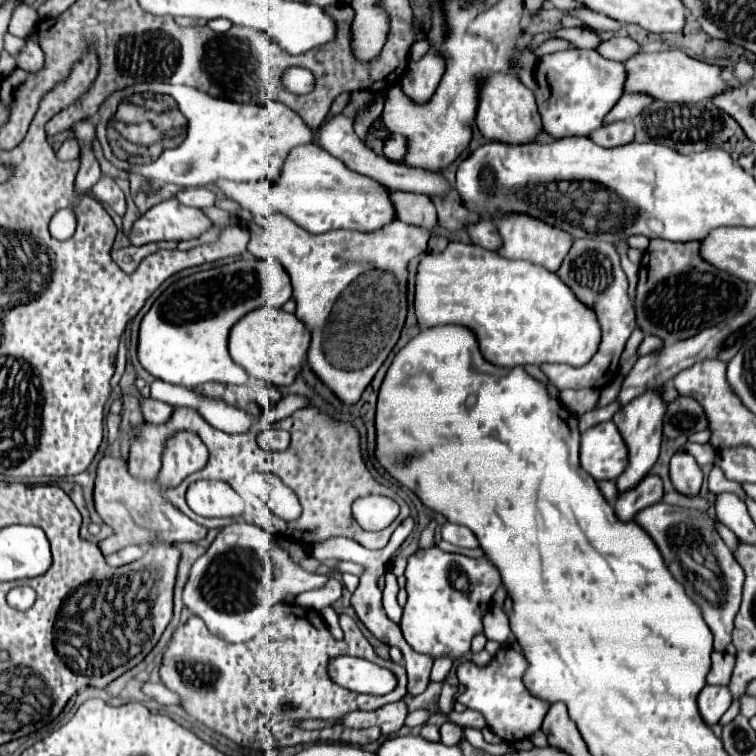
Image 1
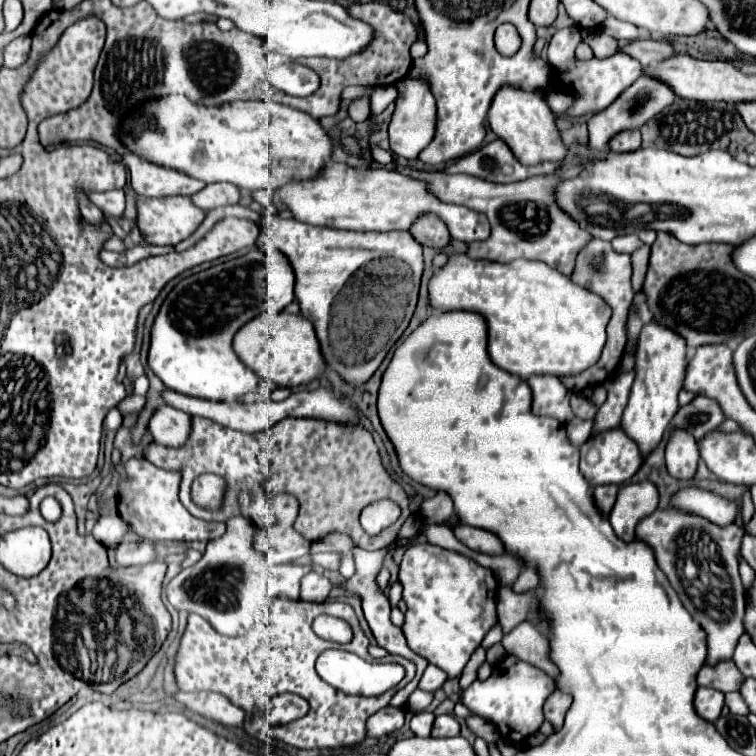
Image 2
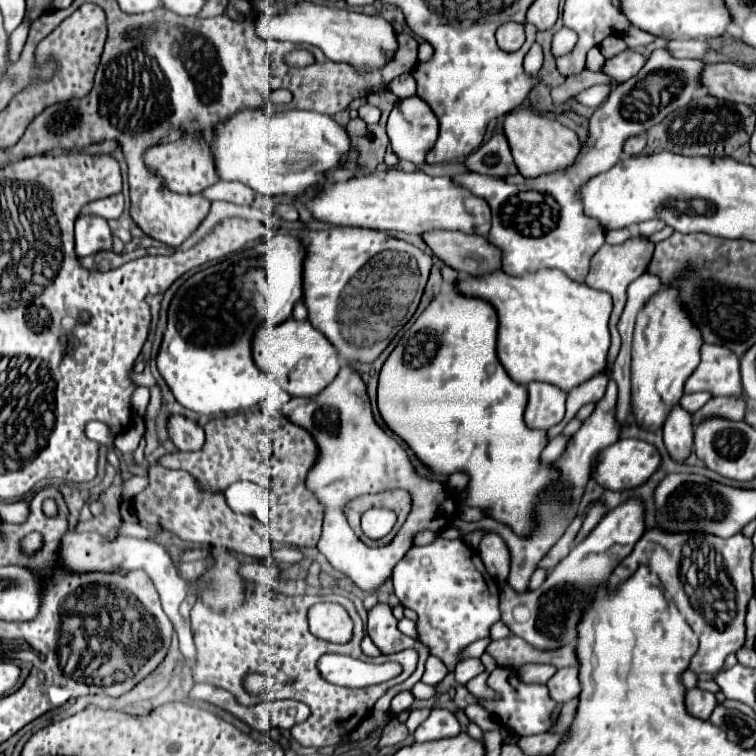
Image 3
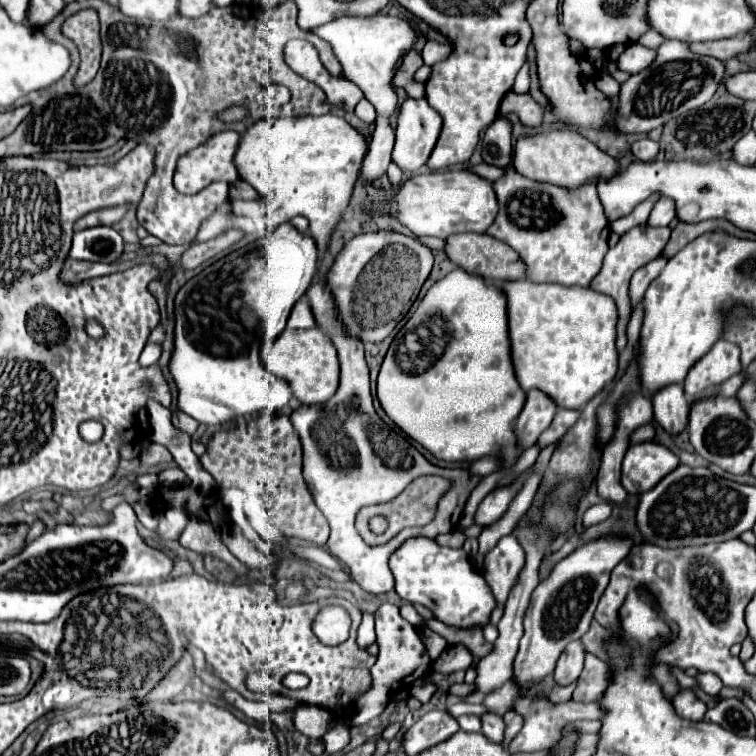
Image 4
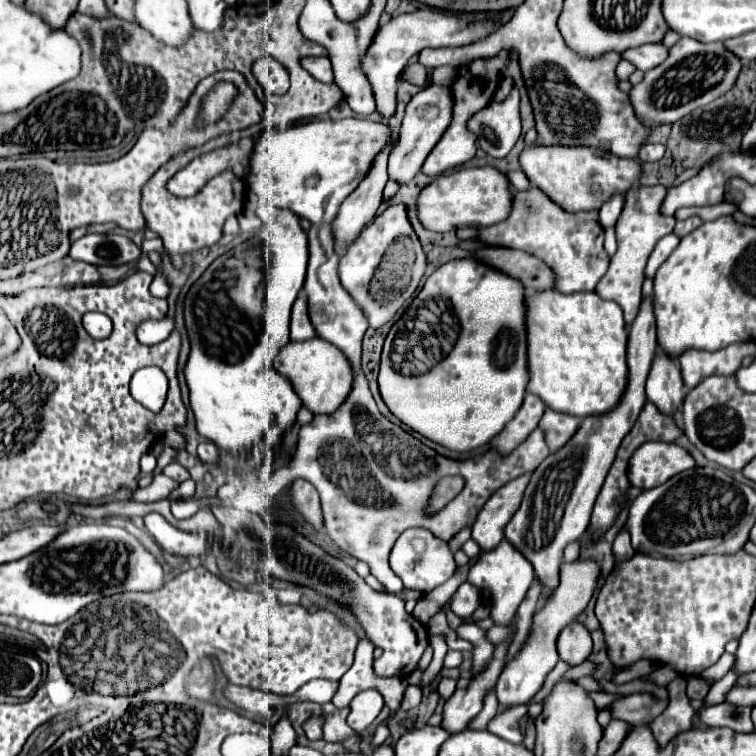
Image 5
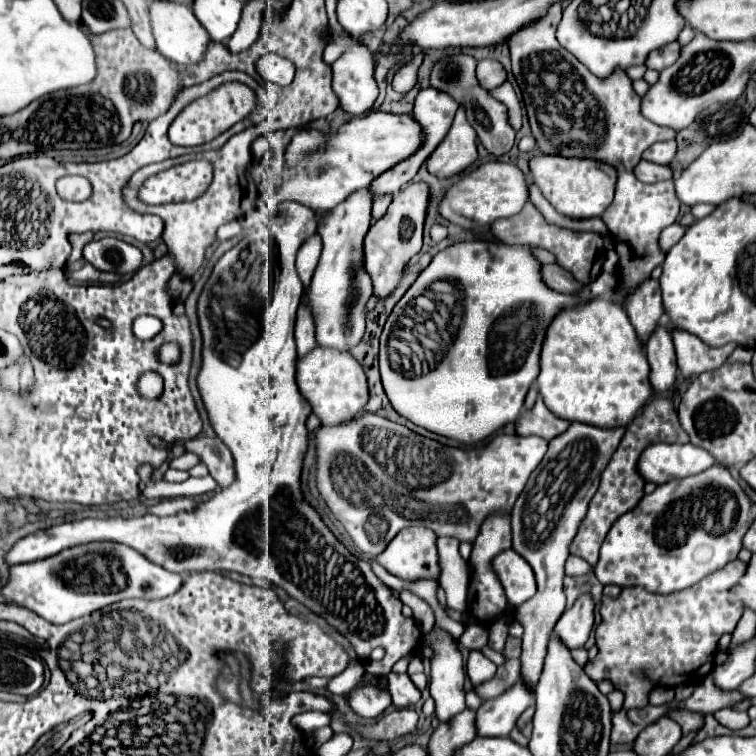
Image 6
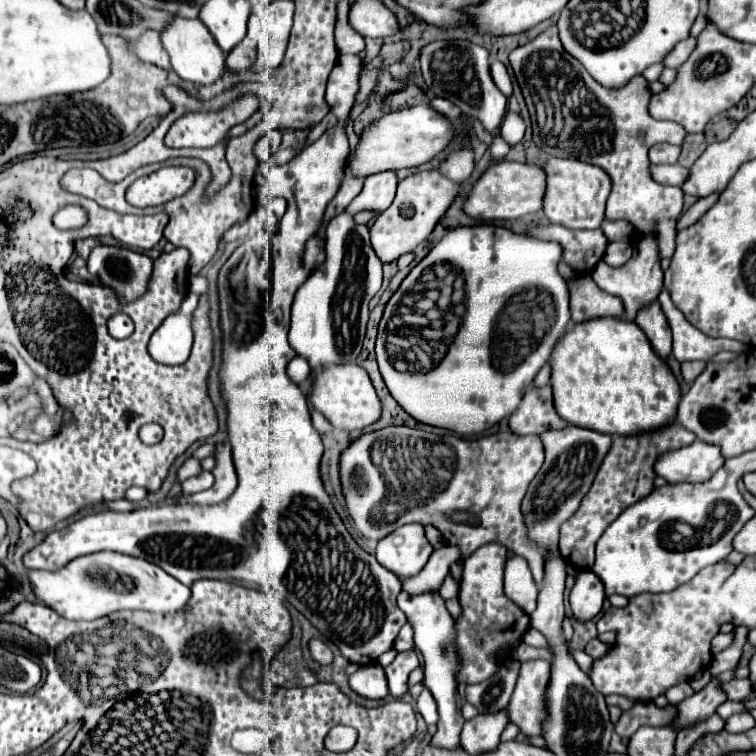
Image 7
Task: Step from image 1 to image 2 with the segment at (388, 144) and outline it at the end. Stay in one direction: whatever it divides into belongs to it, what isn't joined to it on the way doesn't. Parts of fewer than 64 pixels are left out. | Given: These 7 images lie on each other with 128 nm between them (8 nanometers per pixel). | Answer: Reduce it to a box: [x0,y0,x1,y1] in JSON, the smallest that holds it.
[390,76,436,160]

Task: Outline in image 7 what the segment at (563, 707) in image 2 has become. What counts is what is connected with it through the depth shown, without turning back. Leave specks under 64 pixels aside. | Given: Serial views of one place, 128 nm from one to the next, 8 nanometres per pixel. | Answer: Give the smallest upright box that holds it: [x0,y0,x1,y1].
[570,570,604,622]

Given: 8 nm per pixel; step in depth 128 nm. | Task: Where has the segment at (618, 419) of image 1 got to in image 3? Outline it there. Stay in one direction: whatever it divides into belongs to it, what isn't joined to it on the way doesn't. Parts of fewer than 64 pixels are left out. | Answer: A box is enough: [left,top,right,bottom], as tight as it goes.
[632,288,700,430]

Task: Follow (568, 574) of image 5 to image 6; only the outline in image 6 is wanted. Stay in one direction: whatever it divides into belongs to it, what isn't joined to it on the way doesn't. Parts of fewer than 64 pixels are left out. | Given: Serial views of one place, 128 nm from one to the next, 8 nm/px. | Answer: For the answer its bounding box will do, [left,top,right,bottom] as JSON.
[476,678,536,736]

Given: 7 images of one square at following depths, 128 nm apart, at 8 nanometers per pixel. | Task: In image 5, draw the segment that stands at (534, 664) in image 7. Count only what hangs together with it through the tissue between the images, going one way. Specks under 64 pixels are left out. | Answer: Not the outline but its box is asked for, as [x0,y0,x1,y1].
[504,298,658,600]

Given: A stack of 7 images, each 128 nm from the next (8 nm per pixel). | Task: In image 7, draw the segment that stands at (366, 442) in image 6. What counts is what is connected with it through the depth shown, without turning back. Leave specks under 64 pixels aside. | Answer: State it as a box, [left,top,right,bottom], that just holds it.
[340,426,544,584]

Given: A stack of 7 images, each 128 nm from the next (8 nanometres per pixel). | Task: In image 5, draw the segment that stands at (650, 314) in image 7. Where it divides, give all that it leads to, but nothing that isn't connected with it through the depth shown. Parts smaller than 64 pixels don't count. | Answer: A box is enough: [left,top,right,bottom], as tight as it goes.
[646,352,684,416]

